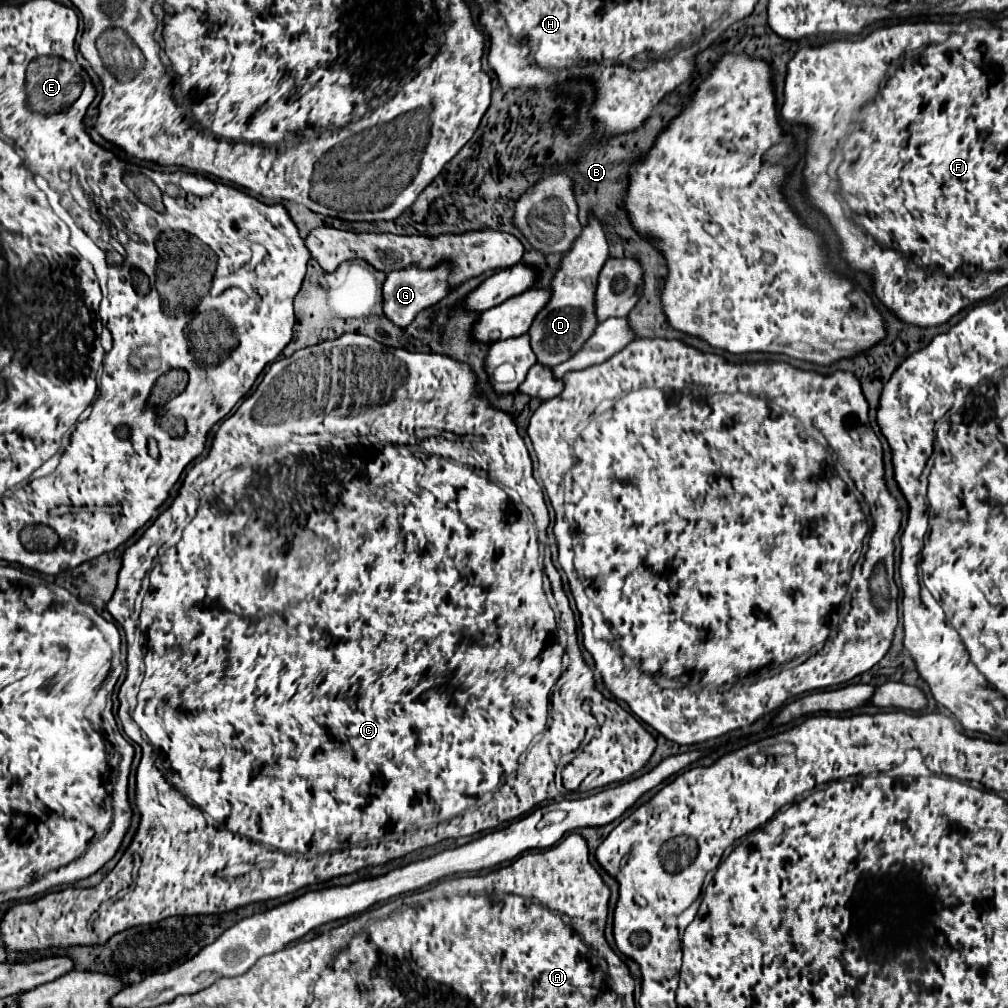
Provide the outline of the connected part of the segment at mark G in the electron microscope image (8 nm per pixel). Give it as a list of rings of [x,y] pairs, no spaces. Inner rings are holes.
[[[402,269],[400,273],[386,275],[386,281],[382,285],[384,315],[400,329],[408,327],[422,309],[436,305],[450,293],[450,289],[444,289],[444,277],[448,277],[446,269]]]

